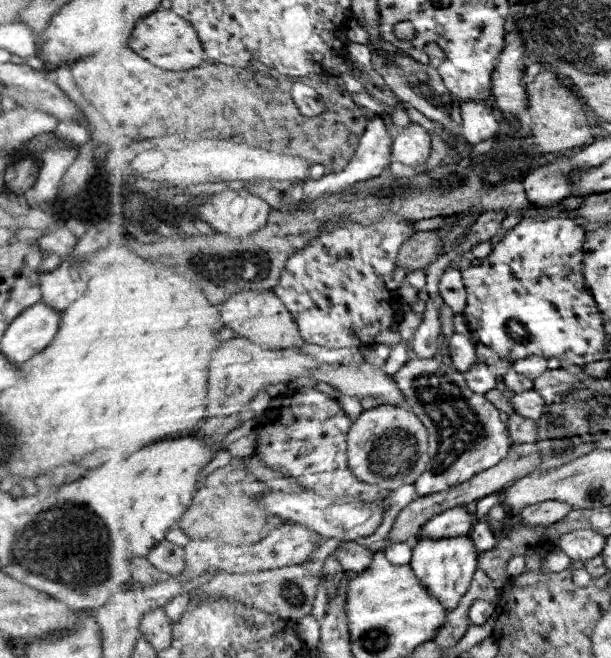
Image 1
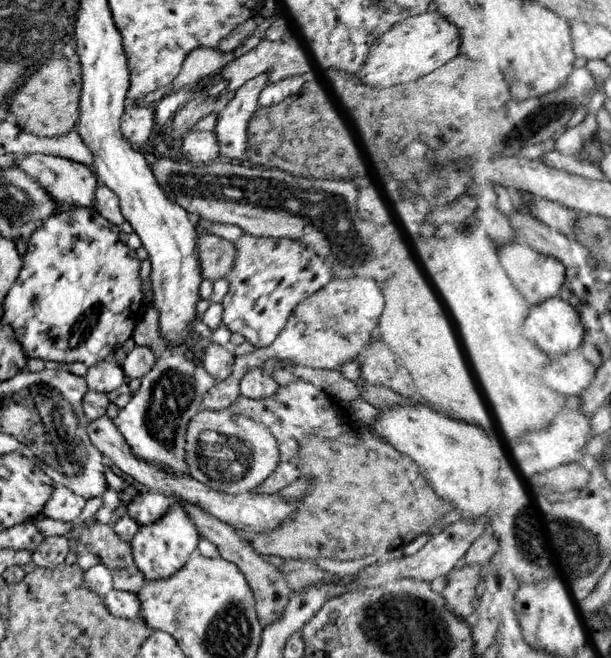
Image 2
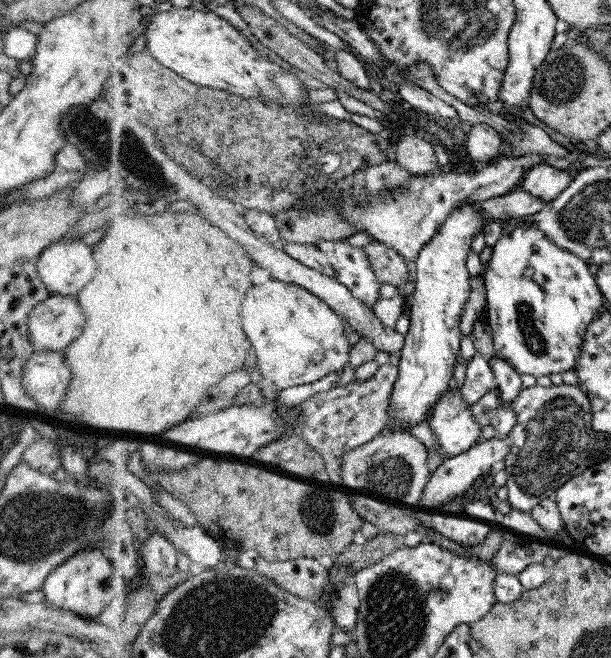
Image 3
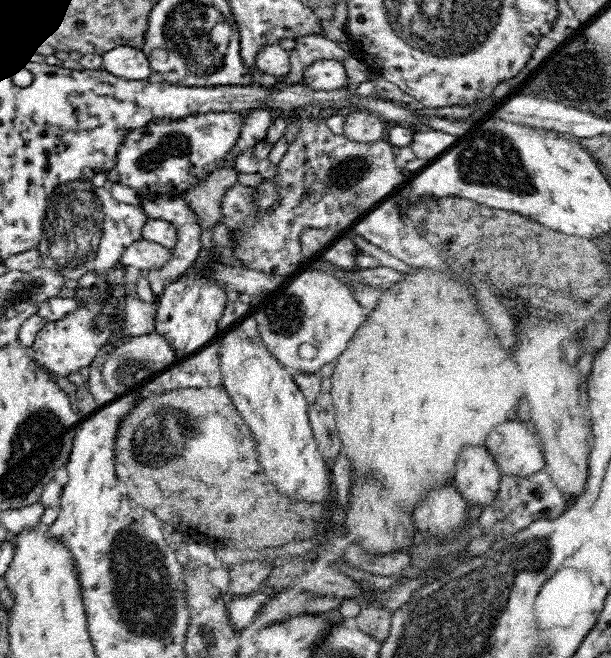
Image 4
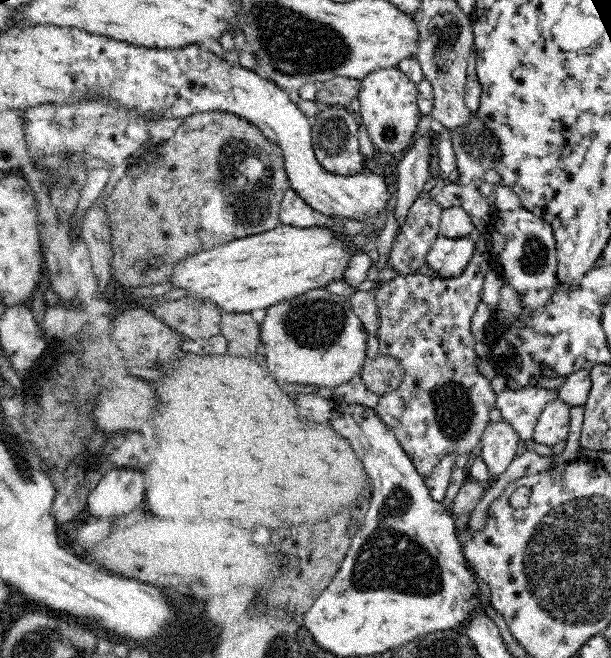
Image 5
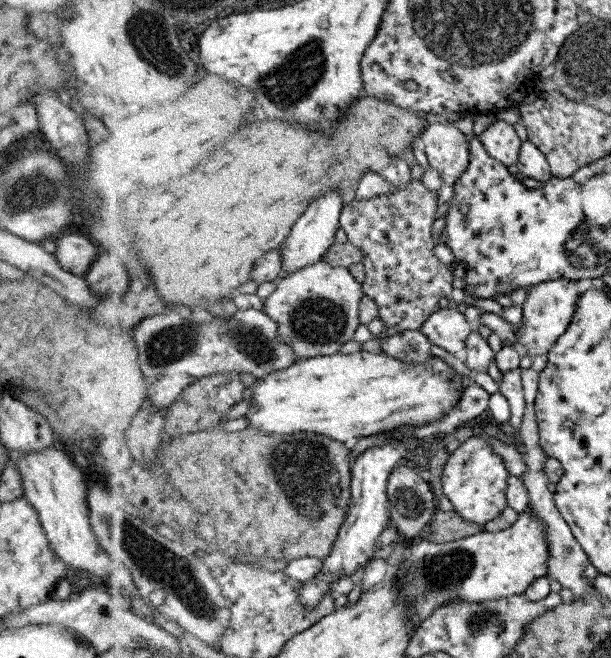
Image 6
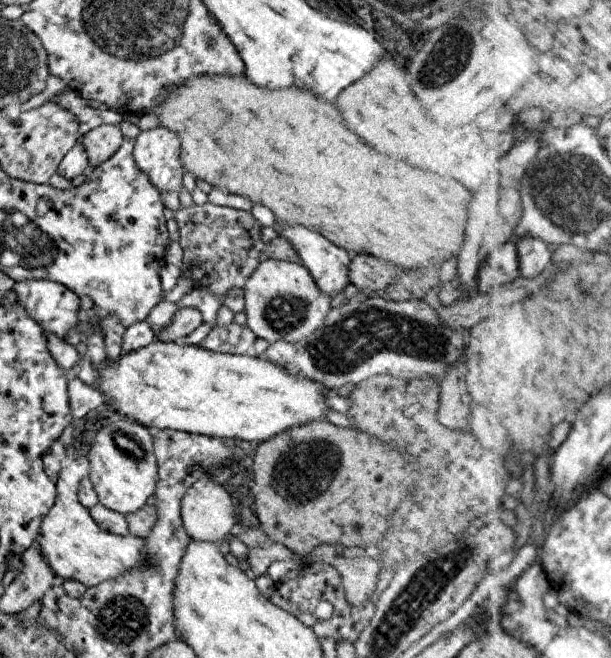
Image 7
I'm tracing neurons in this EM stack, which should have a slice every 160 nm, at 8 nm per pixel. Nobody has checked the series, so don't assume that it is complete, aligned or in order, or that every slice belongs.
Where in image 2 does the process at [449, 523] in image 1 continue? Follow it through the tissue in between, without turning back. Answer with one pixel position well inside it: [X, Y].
[145, 508]

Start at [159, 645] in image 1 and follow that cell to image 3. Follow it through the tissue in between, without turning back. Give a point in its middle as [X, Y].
[158, 556]

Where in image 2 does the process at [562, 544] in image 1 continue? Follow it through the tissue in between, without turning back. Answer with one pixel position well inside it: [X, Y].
[25, 536]

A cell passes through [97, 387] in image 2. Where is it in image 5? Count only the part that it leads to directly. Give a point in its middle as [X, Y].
[447, 257]

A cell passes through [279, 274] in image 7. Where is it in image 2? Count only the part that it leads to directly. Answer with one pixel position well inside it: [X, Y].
[328, 328]

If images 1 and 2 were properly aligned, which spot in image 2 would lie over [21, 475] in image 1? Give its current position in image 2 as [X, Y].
[575, 482]

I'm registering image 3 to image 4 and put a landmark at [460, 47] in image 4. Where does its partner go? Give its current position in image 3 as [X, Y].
[417, 27]

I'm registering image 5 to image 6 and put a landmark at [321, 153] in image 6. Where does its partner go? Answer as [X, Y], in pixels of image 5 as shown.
[391, 483]

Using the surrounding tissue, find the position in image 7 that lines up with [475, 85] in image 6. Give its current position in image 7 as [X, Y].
[135, 85]

